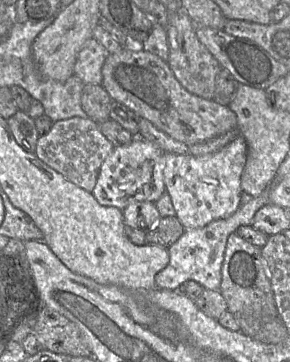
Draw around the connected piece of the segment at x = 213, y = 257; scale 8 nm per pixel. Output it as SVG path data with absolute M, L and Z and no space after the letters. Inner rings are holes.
M269 188L259 196L241 205L233 214L226 218L214 220L202 228L185 229L181 237L169 246L169 264L155 277L157 288L178 290L186 281L193 280L207 290L219 290L222 279L222 264L228 237L237 232L240 226L251 225L256 212L269 203Z

